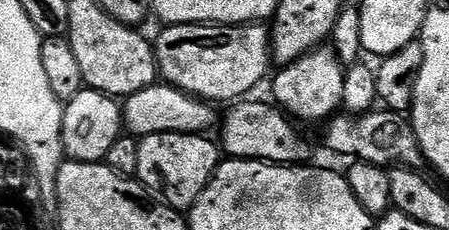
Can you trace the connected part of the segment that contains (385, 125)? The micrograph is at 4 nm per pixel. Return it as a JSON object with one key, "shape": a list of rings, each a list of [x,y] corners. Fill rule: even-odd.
{"shape":[[[372,111],[362,115],[335,115],[326,122],[327,145],[343,157],[384,167],[406,167],[418,170],[425,158],[417,143],[415,128],[402,113]]]}

